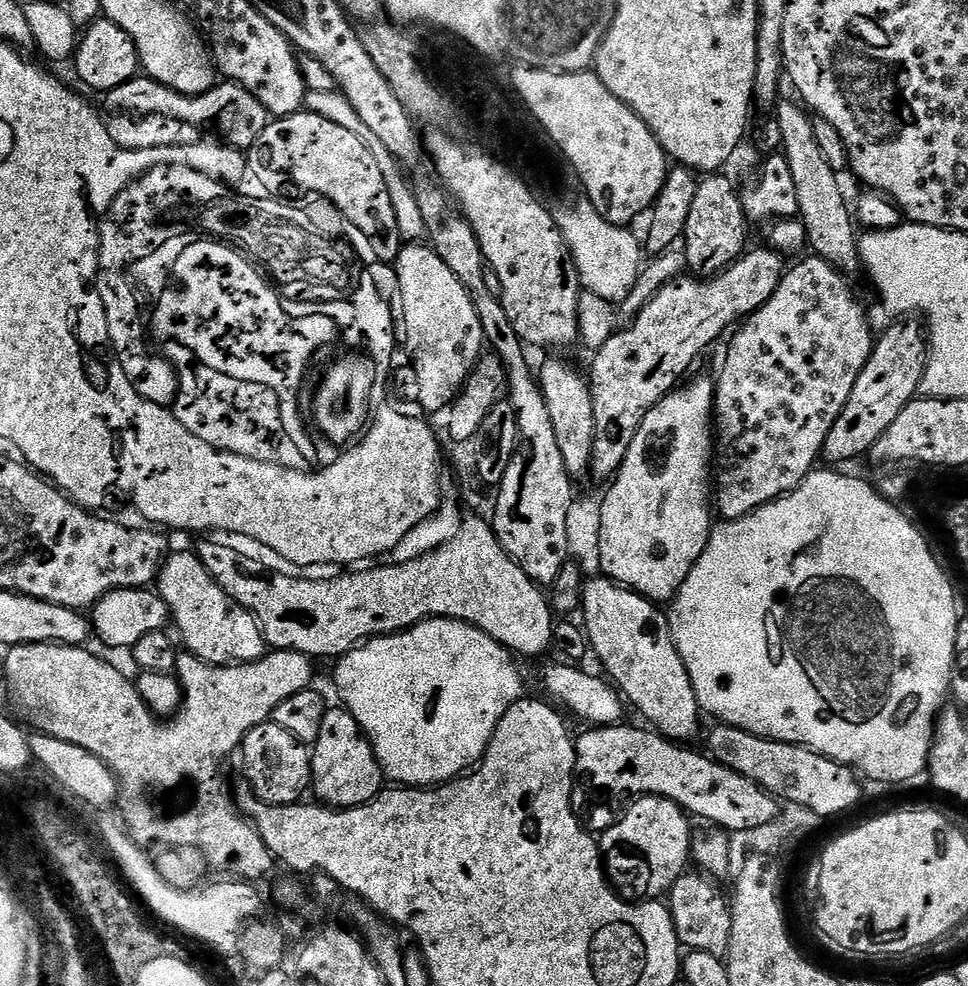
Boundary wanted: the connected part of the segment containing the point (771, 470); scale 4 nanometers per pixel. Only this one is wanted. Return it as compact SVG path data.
M815 254L805 255L793 264L796 265L793 268L791 265L785 271L778 290L774 290L772 297L735 329L736 337L728 344L728 353L724 356L720 377L715 377L714 380L714 432L716 435L714 440L716 451L714 456L714 508L726 520L742 518L746 514L758 510L763 504L769 504L772 500L777 500L779 496L793 492L808 477L808 473L817 467L816 459L818 461L821 459L826 438L830 434L838 414L842 414L842 410L850 398L850 390L854 390L854 382L858 382L858 374L862 374L872 353L874 331L872 332L871 326L868 325L866 313L848 312L848 299L852 296L852 288L848 285L851 283L846 279L844 273L837 270L833 264L827 264L821 256Z

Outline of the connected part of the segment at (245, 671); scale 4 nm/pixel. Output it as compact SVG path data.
M13 644L7 649L8 657L4 660L4 672L8 675L8 688L12 691L12 700L20 707L20 712L36 727L37 733L45 736L53 736L62 742L70 742L74 746L82 746L82 750L86 750L90 754L97 756L108 769L116 776L118 785L118 812L122 817L123 823L126 825L127 833L141 846L151 846L150 844L164 844L168 850L195 850L202 857L203 863L208 864L218 871L224 872L229 868L233 872L233 877L239 878L241 881L259 882L263 876L268 876L272 872L272 864L274 865L274 857L270 854L270 850L266 846L266 842L262 840L258 830L252 825L251 820L236 807L233 789L228 788L228 784L224 781L224 759L231 754L232 751L239 749L243 745L246 734L250 730L254 730L254 726L259 724L267 724L271 721L272 711L282 702L286 702L286 698L290 698L294 694L298 694L302 690L312 688L312 664L313 657L302 654L301 652L293 652L291 648L282 648L279 650L268 650L262 658L258 658L249 664L229 664L221 666L219 664L205 664L197 656L191 654L181 655L178 665L178 679L182 689L182 707L172 719L157 718L150 711L148 703L140 697L136 690L136 685L130 679L127 680L118 669L112 664L107 664L100 656L95 656L89 649L84 646L75 644Z

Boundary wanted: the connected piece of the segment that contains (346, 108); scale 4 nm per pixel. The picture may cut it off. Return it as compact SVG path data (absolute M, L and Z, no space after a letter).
M337 91L330 94L321 94L319 92L305 93L304 97L305 111L326 118L327 121L334 122L335 125L342 126L343 129L350 130L356 137L362 138L364 144L374 155L374 160L378 165L378 170L382 173L383 182L386 184L387 193L390 194L390 202L392 204L395 220L397 224L396 232L401 241L405 243L417 243L426 235L425 220L422 218L421 210L418 207L415 189L406 182L402 171L403 167L393 152L388 150L383 141L375 136L375 133L367 127L366 122L358 116L358 112L350 106L345 97Z

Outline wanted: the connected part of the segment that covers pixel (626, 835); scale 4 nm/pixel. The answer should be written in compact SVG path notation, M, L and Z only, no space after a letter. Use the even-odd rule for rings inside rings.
M641 796L640 799L632 801L624 811L623 818L599 837L601 853L606 854L607 871L621 872L624 876L640 876L641 897L660 898L663 897L663 892L664 895L671 893L674 882L678 882L678 878L690 864L694 831L692 832L688 823L690 823L688 813L664 796Z

